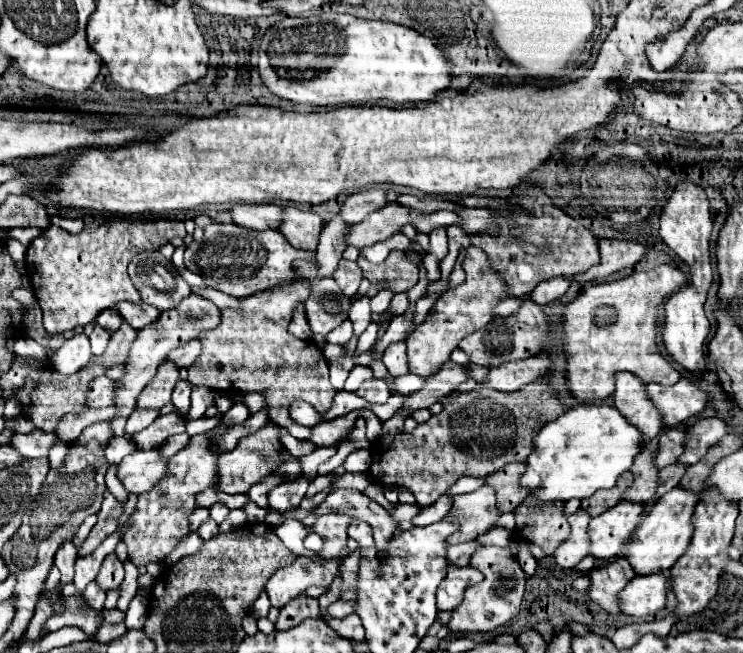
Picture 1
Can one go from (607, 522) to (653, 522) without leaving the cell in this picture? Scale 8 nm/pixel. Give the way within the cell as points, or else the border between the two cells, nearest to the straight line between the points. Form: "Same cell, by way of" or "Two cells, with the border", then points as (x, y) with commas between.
Two cells, with the border (622, 557), (623, 550), (625, 550), (627, 544), (629, 544), (630, 537), (634, 534), (636, 527), (644, 518), (646, 510)

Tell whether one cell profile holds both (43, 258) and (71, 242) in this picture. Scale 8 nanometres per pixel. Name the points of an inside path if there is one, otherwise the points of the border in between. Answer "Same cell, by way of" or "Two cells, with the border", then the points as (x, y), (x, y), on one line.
Same cell, by way of (73, 252)

